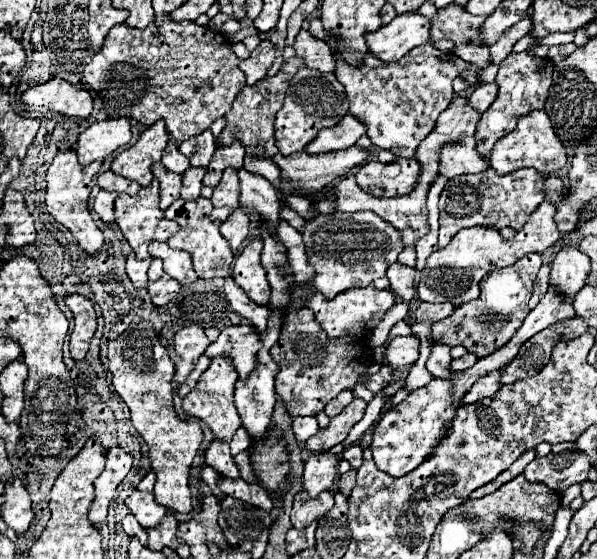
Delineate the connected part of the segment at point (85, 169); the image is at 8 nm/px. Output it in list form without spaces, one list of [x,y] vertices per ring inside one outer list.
[[[66,150],[54,158],[54,162],[50,164],[50,168],[46,172],[46,182],[48,182],[46,210],[48,210],[48,214],[52,214],[56,222],[60,222],[64,228],[68,228],[72,232],[72,236],[76,238],[78,246],[90,256],[96,256],[104,246],[104,236],[88,212],[88,196],[90,196],[90,190],[94,186],[94,178],[96,178],[100,166],[102,166],[100,162],[94,162],[90,166],[80,166],[76,152]]]

